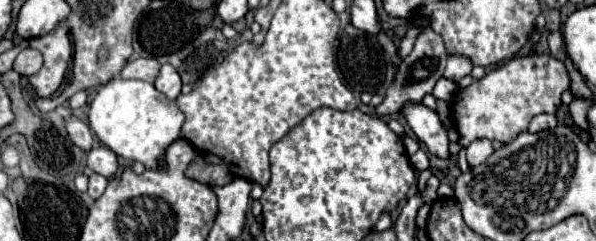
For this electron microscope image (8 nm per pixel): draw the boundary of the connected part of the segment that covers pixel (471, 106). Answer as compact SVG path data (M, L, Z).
M527 55L523 59L513 57L507 63L503 63L501 67L493 69L491 73L487 73L483 79L473 81L467 89L461 89L453 101L453 113L455 113L455 121L457 121L457 129L459 129L459 145L467 147L471 141L485 137L491 141L501 141L501 143L509 143L513 141L519 133L527 131L529 121L539 115L539 113L555 113L557 107L561 105L561 93L569 89L569 73L565 69L565 65L551 57L551 55Z

